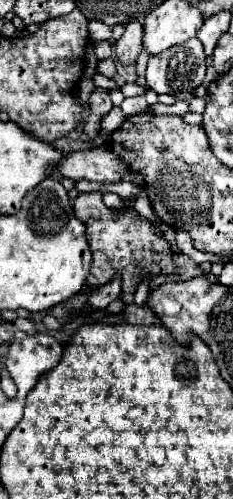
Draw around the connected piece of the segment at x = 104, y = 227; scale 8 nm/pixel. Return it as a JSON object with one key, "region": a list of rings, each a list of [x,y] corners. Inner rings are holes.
{"region":[[[79,193],[73,203],[75,215],[85,223],[87,229],[87,241],[93,253],[93,265],[87,283],[89,285],[103,285],[109,281],[115,273],[121,273],[123,277],[123,299],[133,301],[133,291],[137,287],[137,281],[133,279],[135,265],[143,267],[143,277],[157,275],[159,271],[173,273],[173,253],[169,249],[169,243],[163,239],[161,231],[147,219],[143,219],[133,207],[125,205],[125,211],[113,211],[103,205],[103,193]]]}

